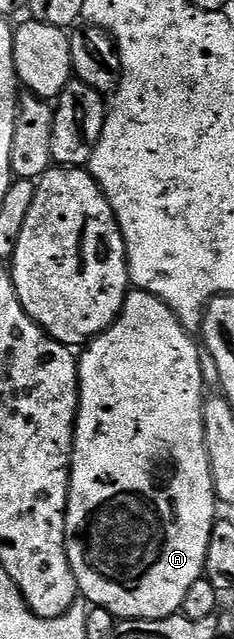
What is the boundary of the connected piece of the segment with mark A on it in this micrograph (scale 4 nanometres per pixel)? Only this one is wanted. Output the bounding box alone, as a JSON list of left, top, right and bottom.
[64,291,218,620]

